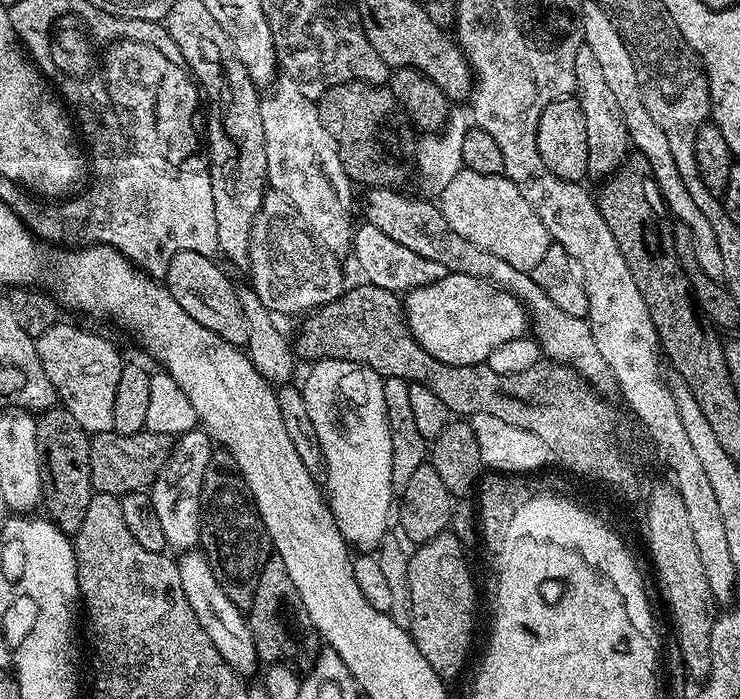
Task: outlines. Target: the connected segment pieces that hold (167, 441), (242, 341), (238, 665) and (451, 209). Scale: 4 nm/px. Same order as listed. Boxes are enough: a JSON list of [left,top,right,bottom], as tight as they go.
[[90,430,173,497],[166,250,247,346],[178,550,258,674],[438,167,550,273]]

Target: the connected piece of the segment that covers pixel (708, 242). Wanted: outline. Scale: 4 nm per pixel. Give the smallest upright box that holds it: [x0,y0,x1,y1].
[582,3,723,281]

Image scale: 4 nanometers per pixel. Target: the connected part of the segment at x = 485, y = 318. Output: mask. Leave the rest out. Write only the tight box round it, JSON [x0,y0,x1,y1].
[403,272,530,366]

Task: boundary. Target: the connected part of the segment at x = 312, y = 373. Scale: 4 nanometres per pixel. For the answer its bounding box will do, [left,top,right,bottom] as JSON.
[302,360,394,549]

